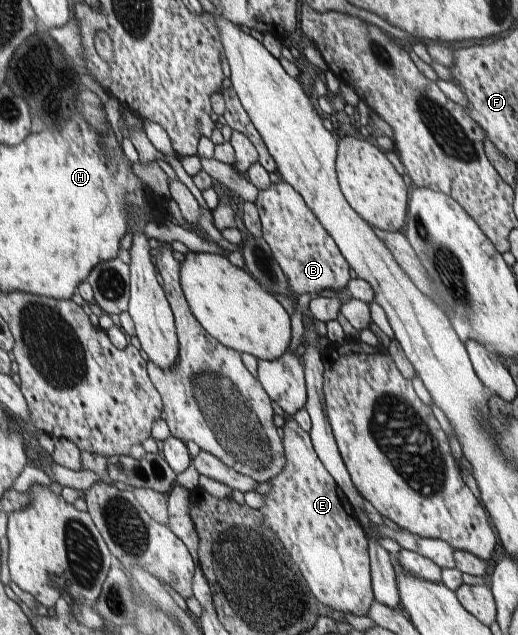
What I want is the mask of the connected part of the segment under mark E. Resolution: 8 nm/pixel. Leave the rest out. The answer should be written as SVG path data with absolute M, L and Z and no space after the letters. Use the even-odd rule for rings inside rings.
M294 419L286 421L283 429L286 465L271 478L271 490L263 495L264 504L259 510L264 516L264 525L274 531L290 553L314 597L342 614L366 616L374 604L371 563L368 563L368 541L354 507L320 462L311 435Z

